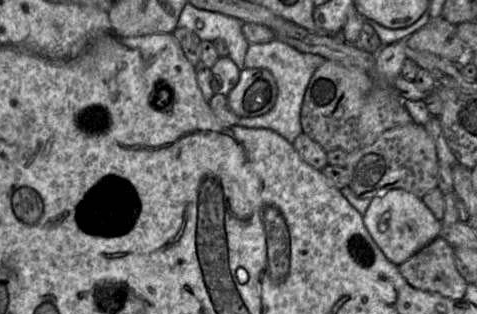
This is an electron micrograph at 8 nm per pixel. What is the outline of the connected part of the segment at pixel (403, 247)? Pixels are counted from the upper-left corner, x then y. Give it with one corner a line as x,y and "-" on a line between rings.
391,189
385,194
371,198
363,214
363,223
385,257
399,266
429,242
440,236
441,222
414,194
403,189

